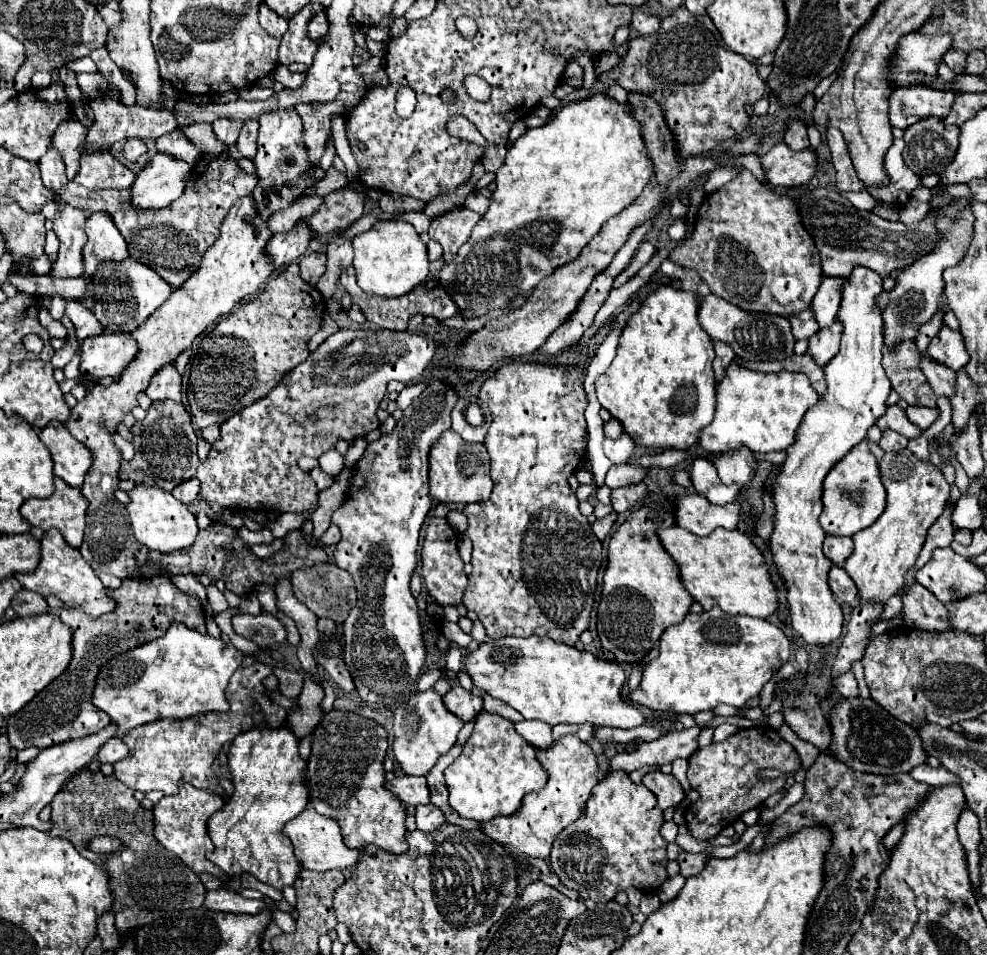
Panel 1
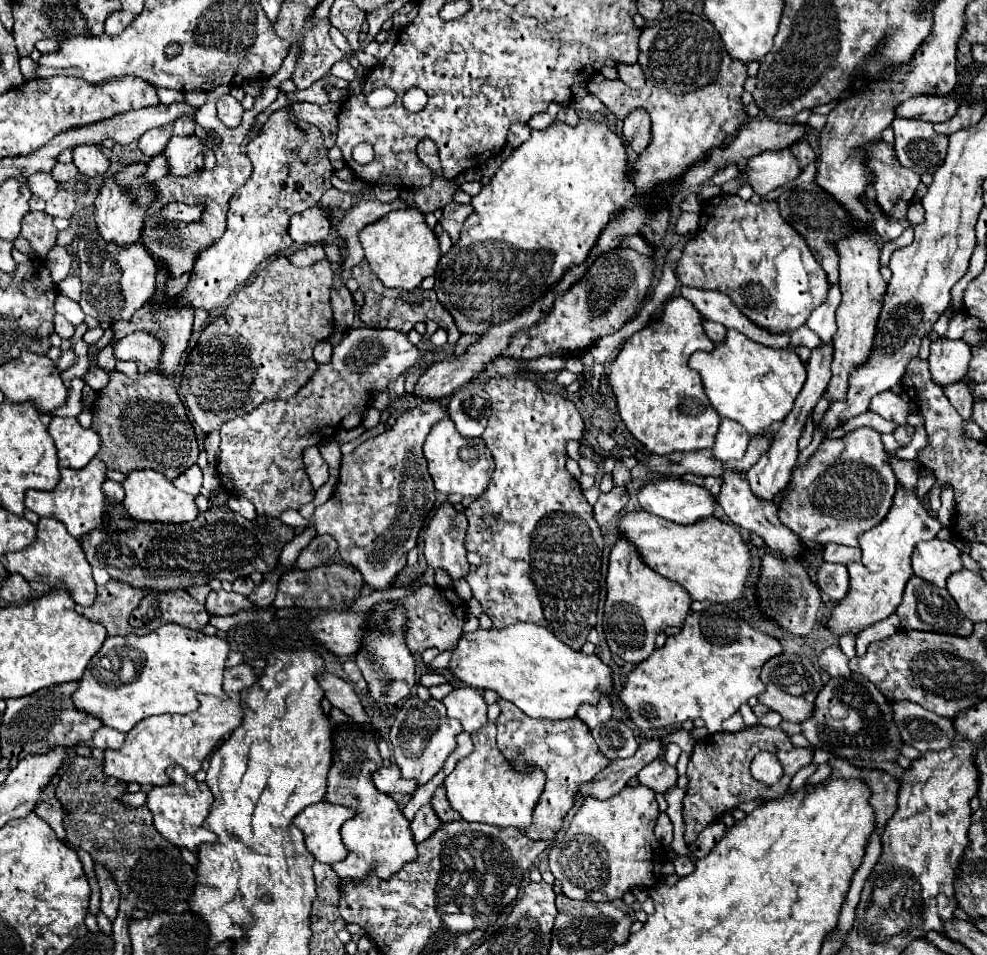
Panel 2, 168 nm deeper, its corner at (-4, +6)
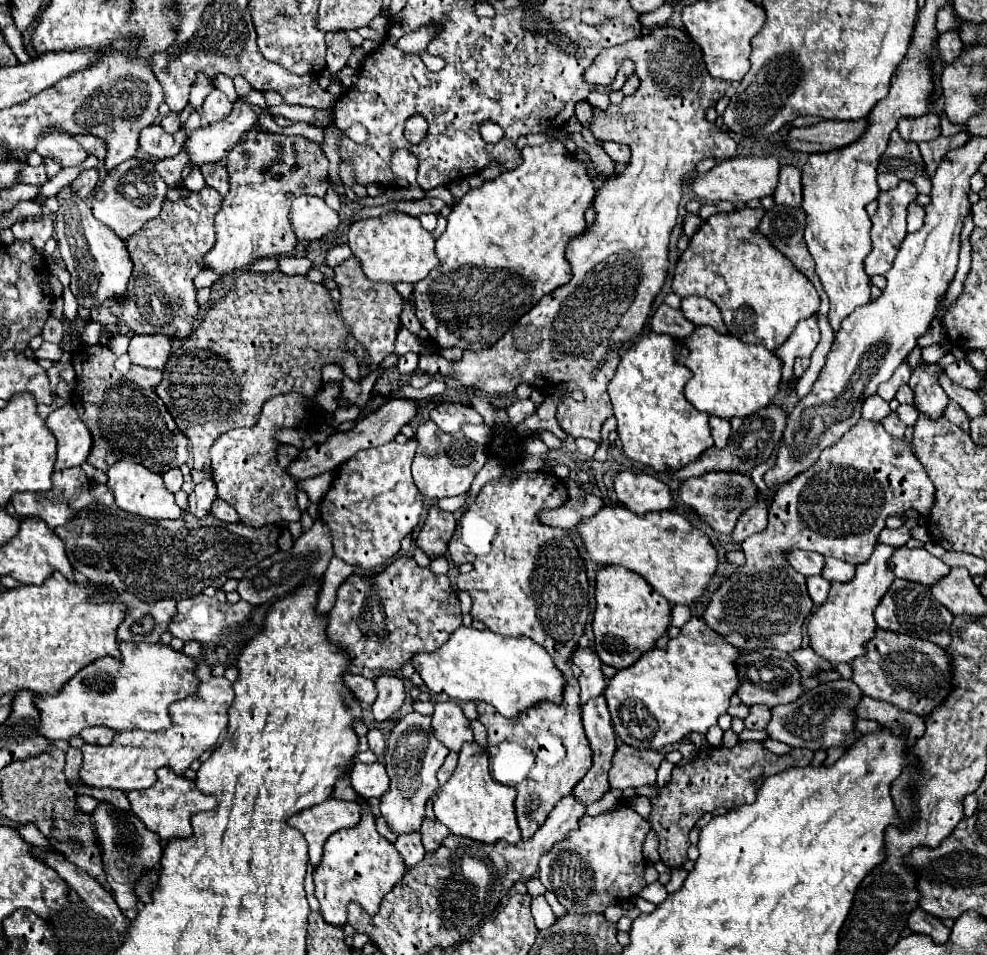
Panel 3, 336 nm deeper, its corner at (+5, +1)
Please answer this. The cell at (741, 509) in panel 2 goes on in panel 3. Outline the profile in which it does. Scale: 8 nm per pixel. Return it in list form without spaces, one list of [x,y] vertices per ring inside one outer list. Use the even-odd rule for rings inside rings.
[[[792,550],[788,554],[788,564],[804,576],[818,576],[818,574],[822,574],[824,556],[814,554],[814,552],[804,552],[804,550]]]

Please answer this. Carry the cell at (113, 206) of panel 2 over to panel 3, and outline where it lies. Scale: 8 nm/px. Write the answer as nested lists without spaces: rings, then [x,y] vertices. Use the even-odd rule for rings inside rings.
[[[130,158],[110,170],[102,186],[94,192],[92,212],[102,224],[112,228],[122,240],[126,240],[136,234],[150,218],[156,218],[160,214],[166,190],[168,184],[156,172],[152,158]]]

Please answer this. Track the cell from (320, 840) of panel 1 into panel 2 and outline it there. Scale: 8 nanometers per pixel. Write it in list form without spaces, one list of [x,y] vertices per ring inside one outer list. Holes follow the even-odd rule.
[[[315,803],[303,809],[295,817],[295,827],[305,835],[305,845],[319,863],[333,865],[347,857],[347,849],[341,841],[341,825],[355,813],[341,805]]]

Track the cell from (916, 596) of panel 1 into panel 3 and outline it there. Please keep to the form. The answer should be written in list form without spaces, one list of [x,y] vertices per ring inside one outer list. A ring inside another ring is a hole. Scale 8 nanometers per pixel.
[[[896,578],[890,586],[890,590],[886,590],[882,602],[878,604],[878,610],[874,610],[876,616],[876,624],[884,630],[892,630],[892,632],[900,632],[900,634],[910,634],[914,638],[922,638],[922,640],[930,640],[934,644],[938,644],[940,648],[946,648],[950,644],[950,626],[954,616],[950,614],[950,610],[946,606],[942,606],[932,594],[930,588],[918,582],[910,582],[910,580],[902,580]]]

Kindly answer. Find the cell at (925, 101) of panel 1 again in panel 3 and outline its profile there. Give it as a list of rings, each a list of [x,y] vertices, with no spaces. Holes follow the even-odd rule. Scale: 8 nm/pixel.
[[[928,112],[920,118],[902,118],[898,122],[898,132],[904,142],[930,142],[940,136],[940,118],[934,112]]]

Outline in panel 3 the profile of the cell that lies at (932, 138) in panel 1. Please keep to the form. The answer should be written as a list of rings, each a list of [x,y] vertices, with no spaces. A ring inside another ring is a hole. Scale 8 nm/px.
[[[898,132],[890,134],[888,148],[882,154],[882,164],[878,166],[878,172],[890,172],[896,174],[900,180],[912,180],[916,176],[926,176],[924,172],[924,160],[920,156],[918,144],[904,142]]]

